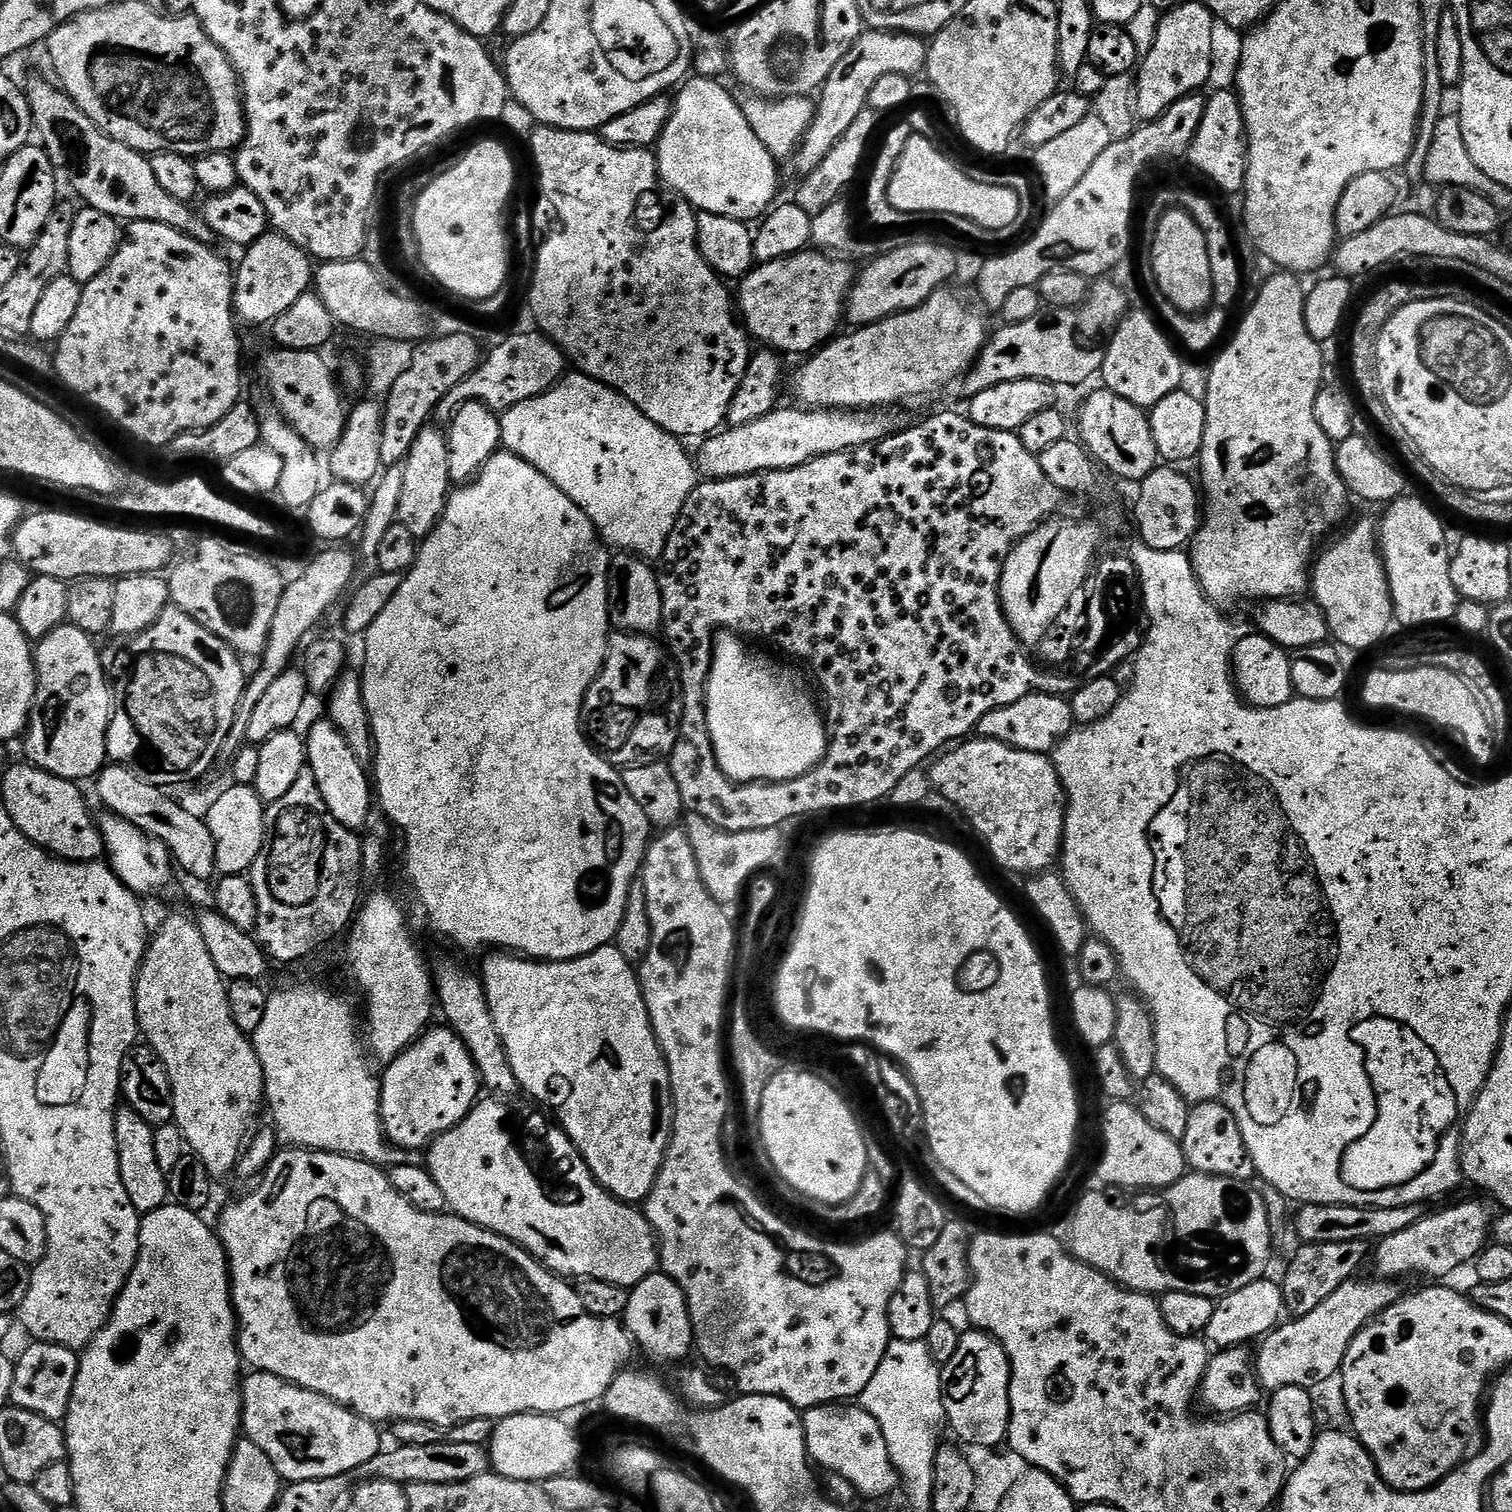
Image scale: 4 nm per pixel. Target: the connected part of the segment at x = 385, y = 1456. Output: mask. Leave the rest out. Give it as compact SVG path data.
M449 1438L433 1444L400 1444L385 1447L366 1466L358 1469L361 1481L385 1480L391 1484L453 1484L466 1482L475 1476L483 1476L489 1471L490 1457L482 1443L475 1444L472 1440L455 1440Z

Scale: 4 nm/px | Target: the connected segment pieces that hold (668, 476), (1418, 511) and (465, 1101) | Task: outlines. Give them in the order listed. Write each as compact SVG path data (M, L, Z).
M575 370L561 376L550 390L510 406L499 413L499 418L501 445L546 474L546 478L590 518L605 545L642 556L649 562L663 557L674 522L698 483L695 459L690 452L688 456L677 437L650 422L650 418L621 392Z
M1399 496L1383 509L1384 517L1378 520L1378 551L1384 562L1388 589L1392 595L1392 610L1397 625L1409 624L1416 628L1419 624L1440 624L1443 620L1451 621L1456 615L1458 597L1456 587L1450 578L1450 544L1444 533L1444 524L1436 517L1436 512L1428 504L1423 504L1416 496Z
M447 1026L436 1027L429 1027L420 1039L413 1040L379 1077L384 1135L398 1148L427 1149L436 1137L467 1118L482 1092L482 1077L464 1039Z

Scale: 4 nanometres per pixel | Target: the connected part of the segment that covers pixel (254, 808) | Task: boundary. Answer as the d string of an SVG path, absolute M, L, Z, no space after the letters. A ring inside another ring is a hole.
M233 783L206 813L206 821L214 838L216 871L226 876L247 873L254 866L264 841L264 809L266 807L255 787Z

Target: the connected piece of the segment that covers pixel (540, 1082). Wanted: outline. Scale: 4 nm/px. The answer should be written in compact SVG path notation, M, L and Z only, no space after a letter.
M614 946L599 948L573 960L534 960L519 954L509 954L504 950L492 950L488 954L484 965L478 968L478 975L484 981L484 997L494 1018L494 1030L498 1030L498 1038L502 1038L502 1046L506 1046L506 1058L514 1070L517 1085L521 1089L525 1088L538 1103L545 1104L540 1106L545 1109L553 1108L556 1111L555 1119L559 1127L563 1128L564 1133L572 1139L574 1147L580 1151L580 1156L592 1172L592 1177L611 1196L626 1204L639 1205L648 1197L658 1178L668 1149L668 1140L672 1137L672 1087L668 1063L656 1041L650 1014L646 1010L644 991L640 989L640 978L633 961L622 958L622 954Z

